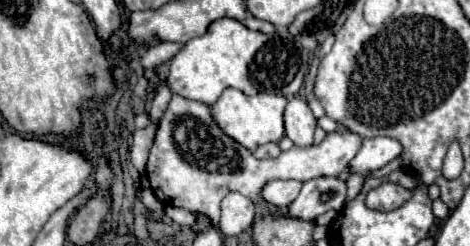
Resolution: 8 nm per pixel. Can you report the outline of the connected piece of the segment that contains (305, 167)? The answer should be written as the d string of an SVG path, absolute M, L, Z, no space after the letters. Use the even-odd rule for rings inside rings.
M175 94L157 128L157 136L149 152L147 176L155 196L163 204L205 214L215 226L220 220L220 203L225 194L235 190L247 198L259 200L261 188L271 180L307 182L317 176L339 176L355 158L359 148L361 136L345 126L339 126L339 130L329 132L321 144L293 146L277 158L259 160L247 148L221 132L209 114L209 106Z

